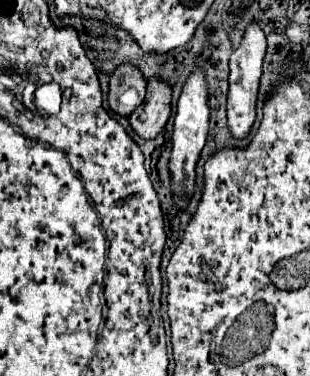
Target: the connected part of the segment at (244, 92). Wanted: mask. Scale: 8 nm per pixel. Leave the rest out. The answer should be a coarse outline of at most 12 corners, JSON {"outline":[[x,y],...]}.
{"outline":[[249,22],[229,60],[227,124],[247,136],[255,122],[267,38]]}

